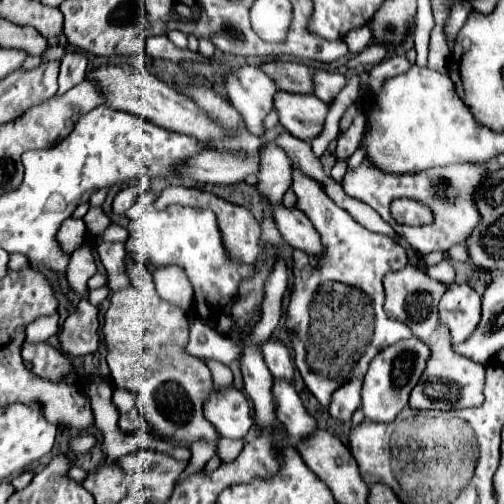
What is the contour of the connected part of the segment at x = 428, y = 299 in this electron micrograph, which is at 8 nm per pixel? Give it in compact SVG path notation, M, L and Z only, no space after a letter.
M407 265L401 271L387 273L383 279L383 285L385 285L385 295L387 295L387 301L385 301L387 317L409 325L409 329L413 331L417 339L427 341L437 327L437 305L439 305L441 295L445 293L445 285L439 281L433 281L429 275L413 269L411 265Z

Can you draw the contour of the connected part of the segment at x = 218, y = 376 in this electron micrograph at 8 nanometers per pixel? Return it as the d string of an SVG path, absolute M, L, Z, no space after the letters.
M205 359L205 365L211 369L211 375L213 375L213 383L215 385L229 385L233 381L233 375L231 375L231 369L215 359Z

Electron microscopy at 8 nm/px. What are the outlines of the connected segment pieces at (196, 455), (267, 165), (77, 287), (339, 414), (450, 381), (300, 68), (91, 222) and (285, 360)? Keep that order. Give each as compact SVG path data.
M197 443L197 447L193 447L193 459L189 463L189 467L193 467L193 473L197 473L199 469L205 467L205 463L215 455L215 445L217 443Z
M275 143L263 145L259 171L259 191L269 199L269 203L279 203L283 193L291 187L291 163L283 149Z
M87 241L81 248L71 254L67 266L65 276L69 285L75 293L81 296L88 292L87 281L97 272L93 249L95 249L95 244L92 241Z
M353 379L353 383L345 383L341 391L333 393L331 405L329 405L329 415L337 421L351 421L351 415L359 409L361 405L361 379Z
M439 325L435 331L435 341L431 343L431 355L427 359L427 369L423 371L417 387L411 391L409 405L413 409L465 409L477 407L483 403L483 385L485 385L487 363L477 363L465 355L453 351L449 327Z
M271 61L271 63L263 63L259 65L261 71L265 71L275 85L281 91L289 91L289 93L311 93L311 71L309 67L305 67L303 63L295 63L295 61Z
M97 207L97 209L89 209L89 213L83 217L83 221L85 221L85 225L87 225L87 229L89 231L93 231L93 233L99 233L99 231L103 231L105 227L109 227L109 217L107 215L103 215L103 211L101 211L101 207Z
M267 341L263 345L263 357L265 357L265 363L267 363L273 379L283 379L287 383L293 383L295 365L293 365L289 349L285 345L281 345L279 341Z

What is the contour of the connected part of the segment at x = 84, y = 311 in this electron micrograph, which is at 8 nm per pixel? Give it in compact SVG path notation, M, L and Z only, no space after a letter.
M81 299L75 313L65 319L63 329L59 333L61 349L71 357L97 351L99 345L97 329L99 329L97 307L93 307L87 299Z

